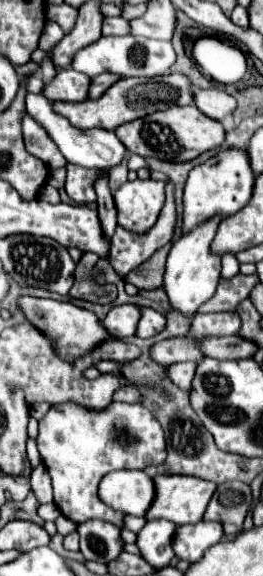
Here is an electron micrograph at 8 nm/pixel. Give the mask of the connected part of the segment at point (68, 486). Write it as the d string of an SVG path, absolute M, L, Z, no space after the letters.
M67 401L63 405L53 405L47 415L39 421L39 435L37 435L37 447L41 453L41 459L53 479L53 495L55 495L55 505L59 511L75 521L77 525L89 519L103 519L109 521L117 527L123 525L123 513L113 511L105 503L99 501L97 497L97 485L101 477L105 477L111 471L117 469L145 469L149 465L161 465L167 457L165 451L165 437L161 425L155 421L153 413L143 407L141 403L117 403L113 401L107 409L95 411L87 409L83 405L75 405L73 401Z

